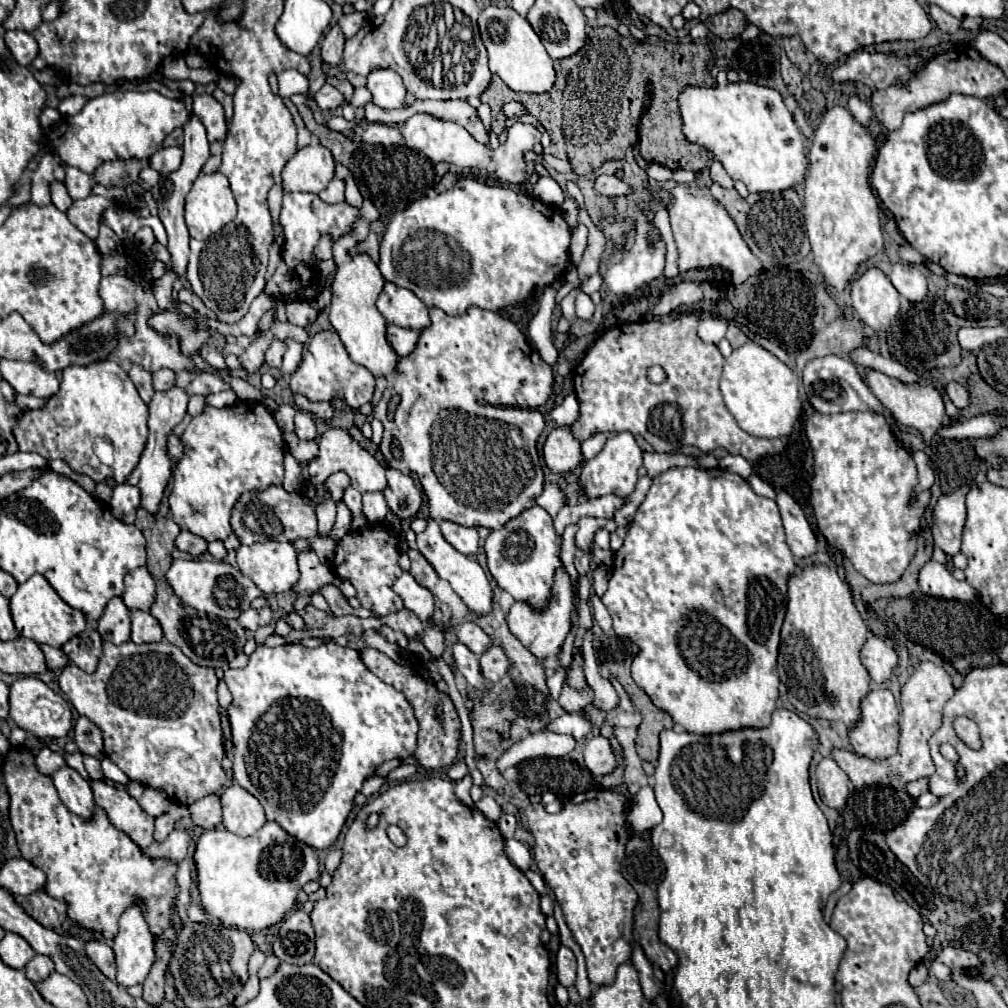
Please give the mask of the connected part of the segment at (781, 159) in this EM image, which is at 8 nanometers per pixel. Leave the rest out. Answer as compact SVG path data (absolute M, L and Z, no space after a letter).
M729 82L725 88L719 86L687 86L679 98L679 112L683 120L683 136L691 144L707 148L727 170L733 180L741 180L749 192L781 192L793 188L803 180L807 158L803 146L803 134L797 128L791 112L785 108L783 98L777 90L769 86L759 86L755 82Z

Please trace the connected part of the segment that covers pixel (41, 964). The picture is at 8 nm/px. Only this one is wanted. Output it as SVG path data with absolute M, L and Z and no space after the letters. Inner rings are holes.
M37 954L35 958L31 958L27 964L25 964L25 974L31 982L37 982L45 976L49 976L53 972L53 960L49 956L41 956Z

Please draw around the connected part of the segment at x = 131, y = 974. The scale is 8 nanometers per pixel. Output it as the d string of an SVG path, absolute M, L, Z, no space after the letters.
M141 904L131 906L119 918L119 934L113 940L113 952L117 960L117 984L131 988L143 984L153 960L153 934L149 932L141 914Z

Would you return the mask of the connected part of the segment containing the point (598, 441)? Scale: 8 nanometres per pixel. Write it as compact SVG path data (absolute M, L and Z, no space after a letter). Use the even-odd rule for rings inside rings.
M595 434L591 438L587 438L583 444L581 444L581 452L583 452L583 460L591 460L605 444L605 434Z

